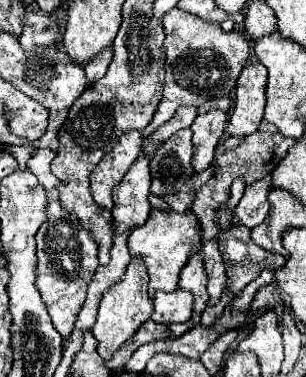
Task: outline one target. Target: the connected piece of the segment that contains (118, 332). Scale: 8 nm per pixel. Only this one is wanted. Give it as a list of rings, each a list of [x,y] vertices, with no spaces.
[[[132,259],[130,265],[126,267],[122,279],[116,285],[112,285],[100,301],[98,317],[92,327],[92,333],[98,339],[100,357],[104,361],[108,361],[112,357],[112,353],[118,351],[120,345],[126,343],[136,333],[136,329],[150,317],[150,313],[152,313],[152,301],[148,295],[148,273],[140,259]]]

